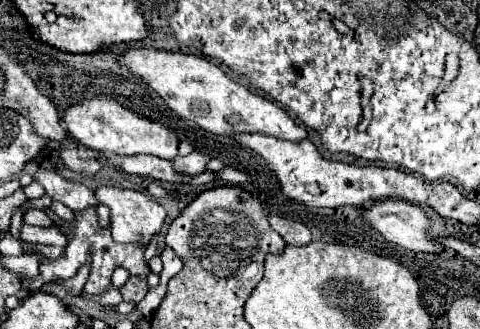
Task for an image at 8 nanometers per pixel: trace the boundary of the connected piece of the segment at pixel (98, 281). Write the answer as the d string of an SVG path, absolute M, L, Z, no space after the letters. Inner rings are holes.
M85 209L83 213L79 211L77 217L75 217L75 223L71 223L69 227L71 227L73 233L65 233L67 239L69 239L69 243L65 247L65 257L55 259L55 261L47 259L45 263L39 265L39 275L43 275L45 283L53 281L55 277L73 277L77 273L77 269L87 261L89 249L93 249L93 263L91 263L89 281L85 283L85 291L87 293L93 293L93 295L103 293L109 287L111 273L117 267L125 267L131 275L147 275L149 273L149 267L145 265L145 259L143 259L143 249L141 247L133 247L133 245L119 245L119 243L115 243L113 237L111 237L111 231L99 227L95 209Z

